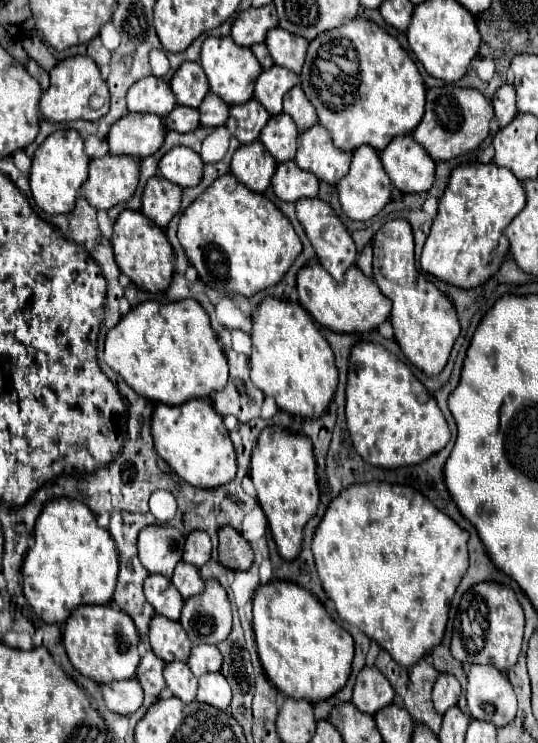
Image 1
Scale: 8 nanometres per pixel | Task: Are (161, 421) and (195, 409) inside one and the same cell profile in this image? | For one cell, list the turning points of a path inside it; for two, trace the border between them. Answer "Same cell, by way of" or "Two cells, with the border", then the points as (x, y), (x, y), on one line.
Same cell, by way of (166, 438)

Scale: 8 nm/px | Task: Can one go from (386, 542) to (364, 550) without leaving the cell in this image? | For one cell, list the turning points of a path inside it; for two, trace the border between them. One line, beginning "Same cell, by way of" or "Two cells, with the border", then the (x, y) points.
Same cell, by way of (374, 541)

